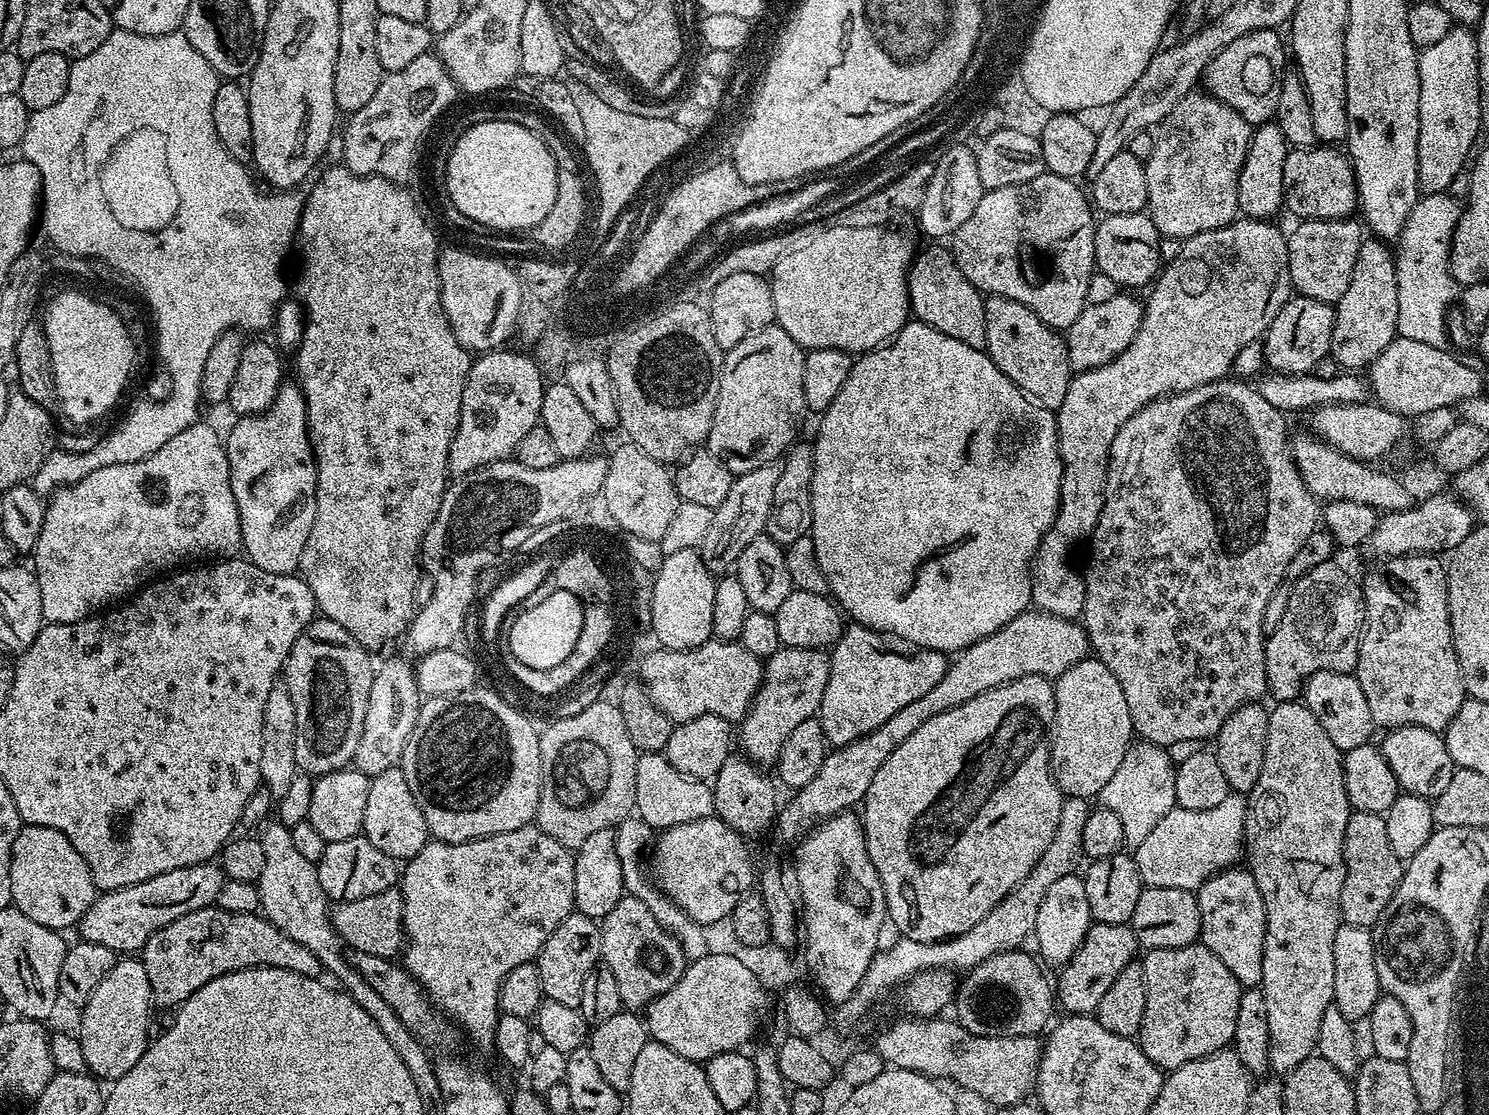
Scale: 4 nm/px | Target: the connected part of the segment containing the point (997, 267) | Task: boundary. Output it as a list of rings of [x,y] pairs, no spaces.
[[[1045,170],[1030,181],[985,191],[974,214],[950,237],[954,262],[975,288],[988,296],[1005,296],[1022,302],[1022,306],[1034,310],[1046,326],[1057,330],[1068,329],[1074,318],[1082,314],[1088,303],[1090,278],[1096,268],[1094,238],[1098,220],[1092,217],[1094,208],[1085,189],[1083,192],[1076,184],[1079,183],[1075,179]]]

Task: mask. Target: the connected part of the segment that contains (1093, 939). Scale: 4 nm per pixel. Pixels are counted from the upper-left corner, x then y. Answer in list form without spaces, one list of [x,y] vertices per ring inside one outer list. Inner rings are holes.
[[[1093,923],[1084,941],[1078,946],[1078,950],[1059,969],[1060,977],[1054,980],[1054,992],[1058,997],[1058,1004],[1068,1014],[1092,1014],[1095,1013],[1098,1002],[1110,990],[1114,978],[1126,970],[1126,966],[1133,963],[1138,956],[1136,935],[1131,923],[1127,924],[1097,924]]]

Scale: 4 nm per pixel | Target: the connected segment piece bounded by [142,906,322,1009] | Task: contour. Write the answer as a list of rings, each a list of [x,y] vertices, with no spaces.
[[[218,907],[194,910],[190,914],[182,914],[178,922],[170,922],[170,926],[162,926],[144,943],[142,959],[146,966],[146,978],[150,978],[150,990],[153,1001],[164,1008],[175,1009],[186,1003],[191,996],[206,982],[218,978],[222,974],[230,974],[247,968],[277,968],[278,970],[290,970],[294,974],[302,974],[306,978],[317,978],[322,969],[318,957],[311,950],[306,950],[302,942],[294,942],[278,926],[264,919],[263,915],[251,912],[250,914],[234,914]]]

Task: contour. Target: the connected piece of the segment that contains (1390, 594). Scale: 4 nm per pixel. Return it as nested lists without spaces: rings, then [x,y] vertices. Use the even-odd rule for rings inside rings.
[[[1436,554],[1394,556],[1380,562],[1376,572],[1362,580],[1364,627],[1354,675],[1362,686],[1362,694],[1366,694],[1370,718],[1377,729],[1422,726],[1443,733],[1464,705],[1466,693],[1450,630],[1448,573],[1440,559]]]

